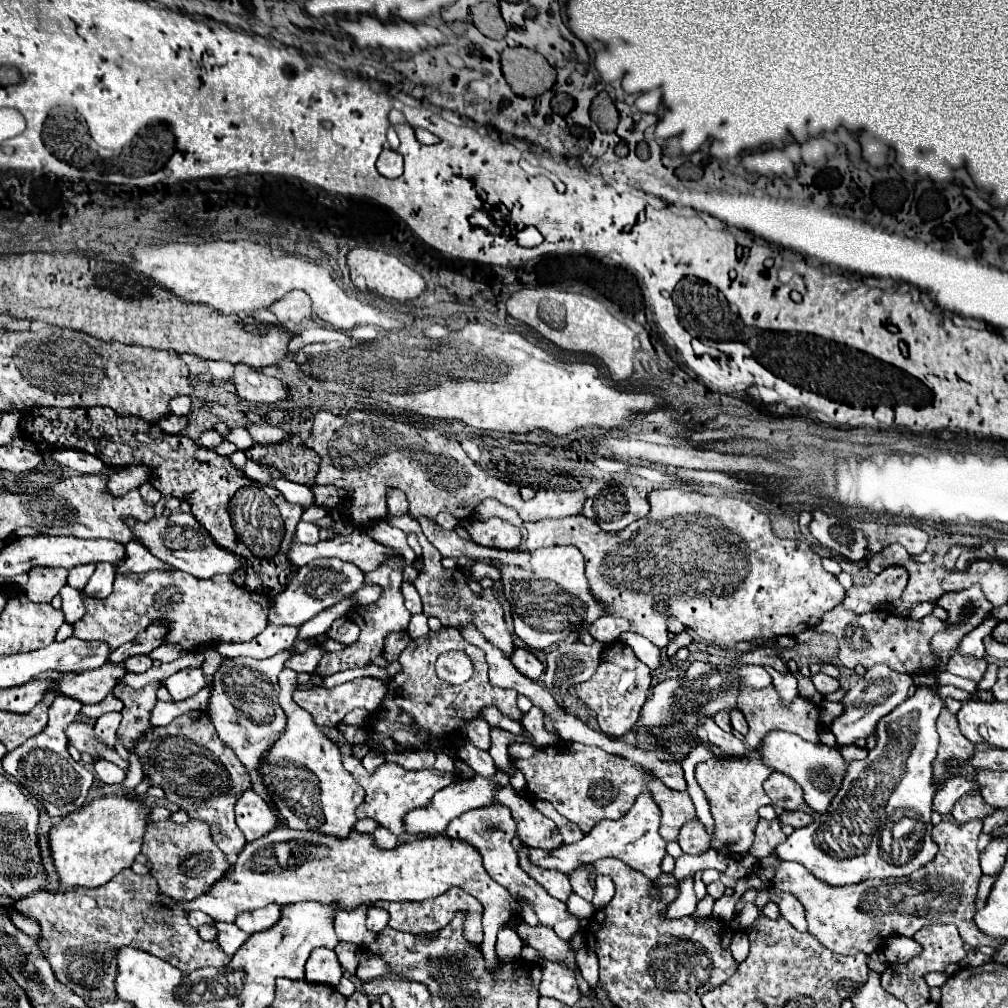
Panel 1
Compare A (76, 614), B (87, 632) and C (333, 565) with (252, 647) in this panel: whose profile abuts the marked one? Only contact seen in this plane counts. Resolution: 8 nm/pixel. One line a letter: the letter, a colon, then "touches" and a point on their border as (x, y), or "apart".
A: apart
B: touches (242, 642)
C: touches (285, 624)

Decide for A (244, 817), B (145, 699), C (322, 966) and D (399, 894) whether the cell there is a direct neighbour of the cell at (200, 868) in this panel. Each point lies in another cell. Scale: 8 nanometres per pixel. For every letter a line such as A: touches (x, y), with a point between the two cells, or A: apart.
A: apart
B: touches (213, 840)
C: apart
D: touches (197, 897)

